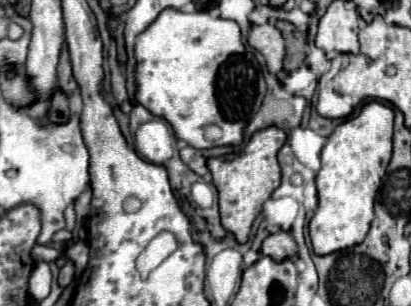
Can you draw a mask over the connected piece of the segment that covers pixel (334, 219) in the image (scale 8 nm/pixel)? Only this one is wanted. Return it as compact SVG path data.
M371 101L357 117L335 127L321 151L321 171L317 175L319 207L309 221L309 235L317 255L329 255L361 243L373 221L373 203L381 177L391 159L393 111L391 107Z

